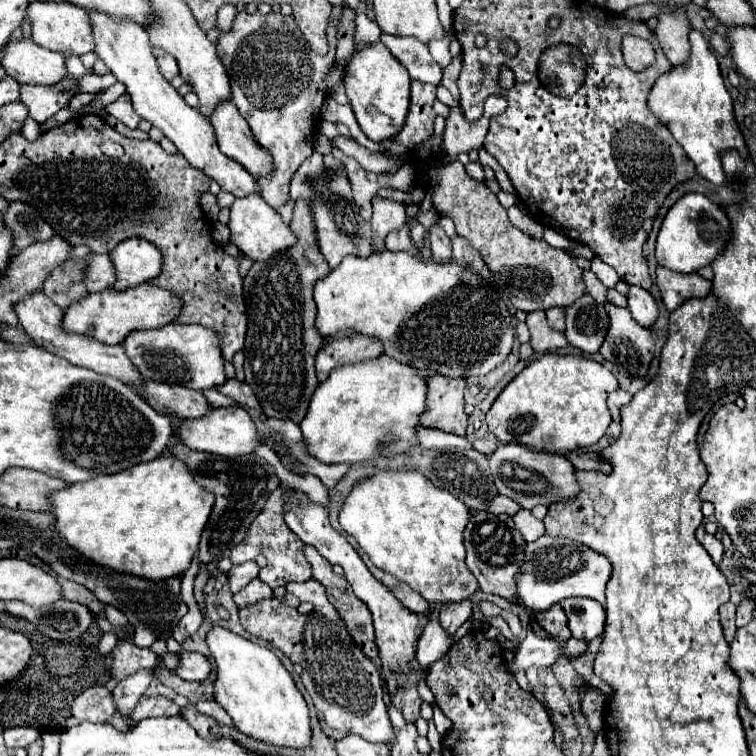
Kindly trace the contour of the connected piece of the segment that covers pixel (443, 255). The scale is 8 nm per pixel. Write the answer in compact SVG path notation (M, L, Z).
M434 225L430 231L430 243L432 243L432 256L436 259L450 259L452 255L452 247L450 247L450 239L448 235L444 233L444 229L440 229L438 225Z

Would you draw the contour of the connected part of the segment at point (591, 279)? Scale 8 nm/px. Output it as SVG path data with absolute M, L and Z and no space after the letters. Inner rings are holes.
M584 271L584 283L586 283L586 293L594 297L596 303L604 305L606 303L606 287L598 281L598 277L592 271Z

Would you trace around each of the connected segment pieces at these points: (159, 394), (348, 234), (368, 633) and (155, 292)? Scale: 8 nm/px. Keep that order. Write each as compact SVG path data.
M146 381L144 393L146 393L146 403L162 415L172 411L178 419L198 419L212 411L204 393L188 387Z
M312 153L302 167L294 173L290 181L290 197L296 199L306 199L312 207L314 221L316 221L316 233L318 233L318 245L328 261L330 269L334 269L342 257L346 255L356 255L356 257L370 257L374 253L374 243L372 243L372 229L370 223L364 221L358 215L358 205L352 199L352 189L346 179L346 175L330 175L324 169L322 155Z
M306 545L304 547L304 555L308 559L308 563L312 565L312 579L316 579L318 583L322 583L326 587L326 595L330 599L330 603L336 607L336 611L342 615L342 621L346 623L348 631L350 631L350 637L354 639L354 643L366 653L368 659L376 659L378 657L378 649L376 649L376 643L374 643L374 627L372 627L372 619L370 619L370 609L352 593L352 587L350 583L346 581L346 577L342 575L336 575L332 571L332 565L316 551L316 547L312 545Z
M144 283L126 291L106 289L100 293L90 293L82 301L72 303L66 309L62 325L70 333L86 333L100 343L116 345L122 343L126 335L134 329L158 329L176 321L180 309L182 309L182 299L178 299L172 291Z

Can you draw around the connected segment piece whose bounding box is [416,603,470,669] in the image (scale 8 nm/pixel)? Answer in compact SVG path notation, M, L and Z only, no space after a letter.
M440 603L432 609L430 613L430 621L424 627L424 633L418 641L418 663L426 669L430 663L434 663L436 659L442 659L446 655L446 651L458 641L462 639L468 631L470 631L470 621L466 621L456 633L448 633L446 629L442 629L442 625L438 623L438 611L440 611Z

